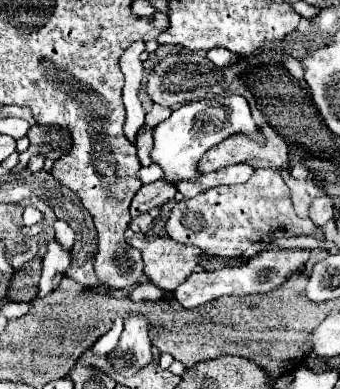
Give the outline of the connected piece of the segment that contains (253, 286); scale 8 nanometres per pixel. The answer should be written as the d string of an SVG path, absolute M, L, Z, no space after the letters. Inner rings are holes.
M272 249L262 253L260 257L250 259L246 265L240 265L240 267L224 267L210 273L206 271L192 273L182 285L178 285L178 289L174 291L174 297L184 307L196 307L224 295L256 295L256 293L262 295L282 285L290 277L290 273L302 271L304 263L308 261L308 255L310 255L308 249Z

